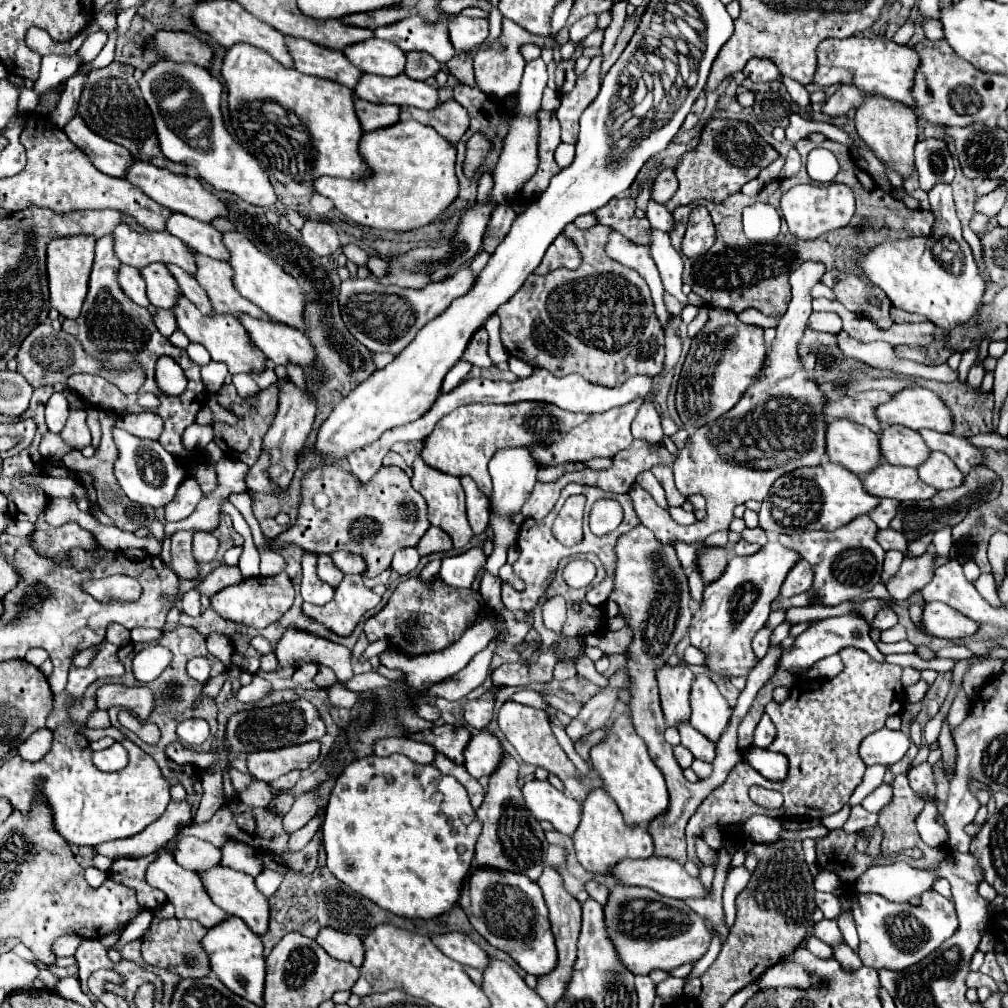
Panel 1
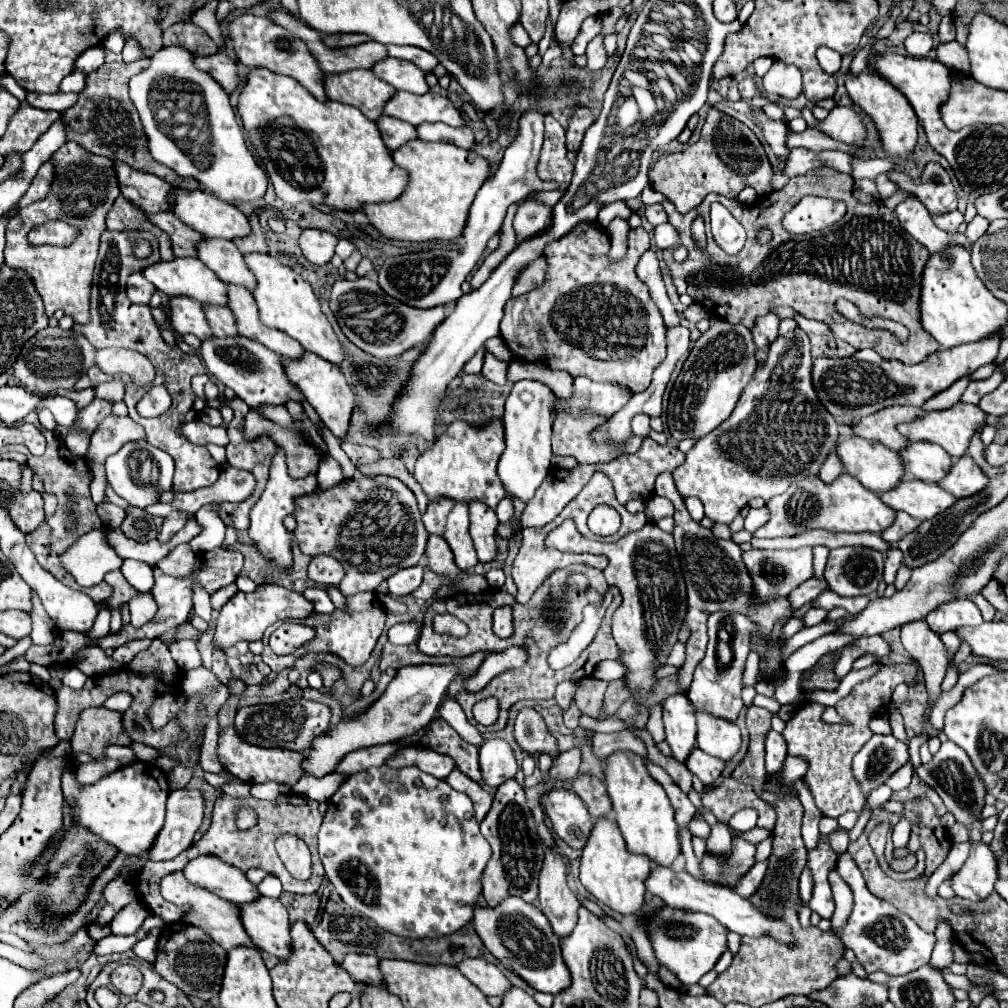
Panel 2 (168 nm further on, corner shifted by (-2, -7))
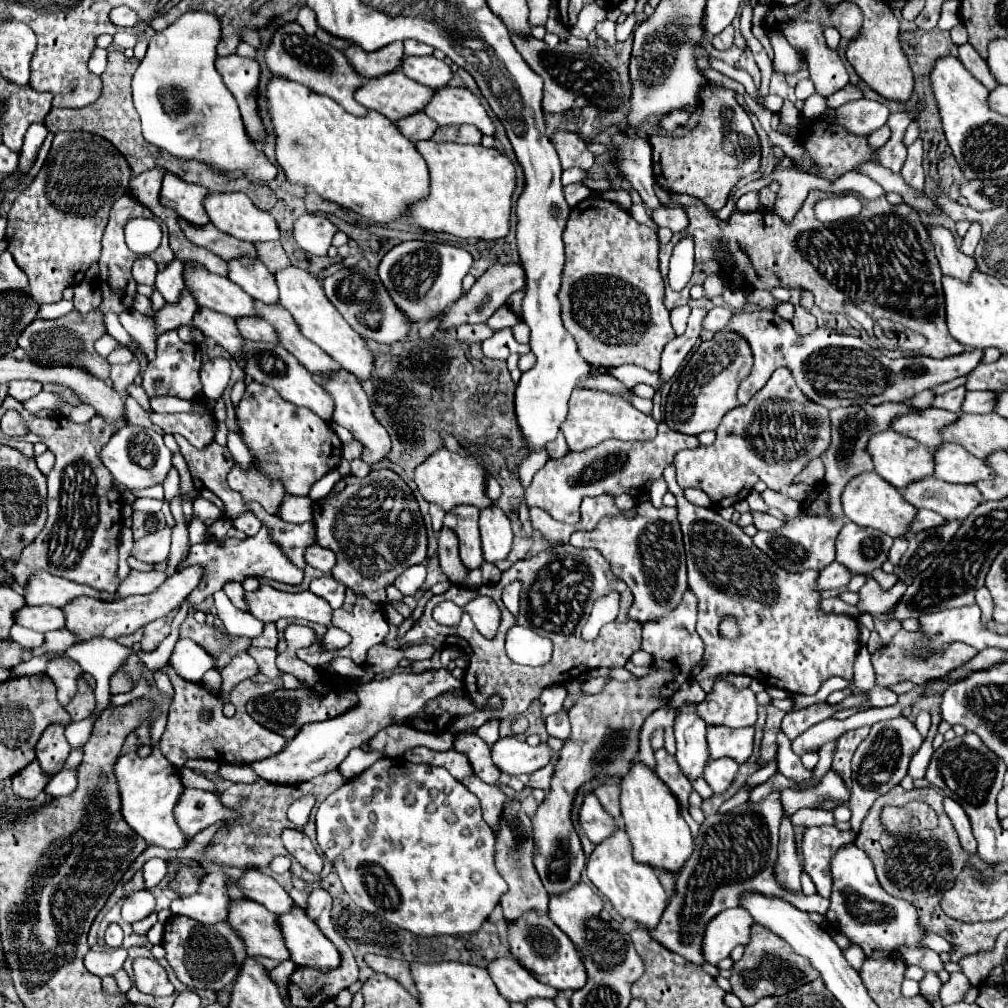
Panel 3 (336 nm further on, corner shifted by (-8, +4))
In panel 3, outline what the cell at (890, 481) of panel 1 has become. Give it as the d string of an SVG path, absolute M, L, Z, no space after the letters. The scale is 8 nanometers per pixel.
M924 477L922 481L906 485L902 497L918 509L932 509L944 519L960 521L982 503L982 495L974 485L954 485L936 477Z

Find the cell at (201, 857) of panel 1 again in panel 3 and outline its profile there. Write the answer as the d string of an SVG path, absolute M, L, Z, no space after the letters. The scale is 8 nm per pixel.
M248 869L238 879L238 889L252 901L262 903L268 911L280 915L292 907L290 895L266 873L258 869Z

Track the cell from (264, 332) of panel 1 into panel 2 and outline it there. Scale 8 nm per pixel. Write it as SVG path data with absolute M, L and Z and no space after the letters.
M304 352L304 360L300 360L300 364L292 364L290 360L286 360L284 366L286 366L288 378L300 388L306 400L314 406L314 410L318 412L326 428L336 438L344 438L348 434L348 424L350 424L352 410L354 410L354 392L348 386L340 368L336 368L334 364L328 364L326 360L320 360L316 354L310 354L310 352Z

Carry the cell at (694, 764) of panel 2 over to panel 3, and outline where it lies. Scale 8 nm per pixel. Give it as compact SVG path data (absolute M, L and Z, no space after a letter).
M710 757L704 769L704 779L708 781L714 793L722 793L732 783L736 771L738 771L738 763L730 761L730 757L720 757L720 759Z

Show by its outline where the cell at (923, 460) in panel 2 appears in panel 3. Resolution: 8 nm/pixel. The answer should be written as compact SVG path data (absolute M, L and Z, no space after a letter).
M942 443L942 447L934 451L934 477L948 483L976 483L990 479L992 471L984 461L978 461L978 457L970 457L960 445Z

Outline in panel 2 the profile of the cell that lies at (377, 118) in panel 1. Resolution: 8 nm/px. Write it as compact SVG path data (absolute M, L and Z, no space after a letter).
M382 116L378 120L378 128L382 132L382 138L388 150L398 150L406 142L418 138L418 132L416 128L412 128L412 124L404 124L402 120L392 120L388 116Z

